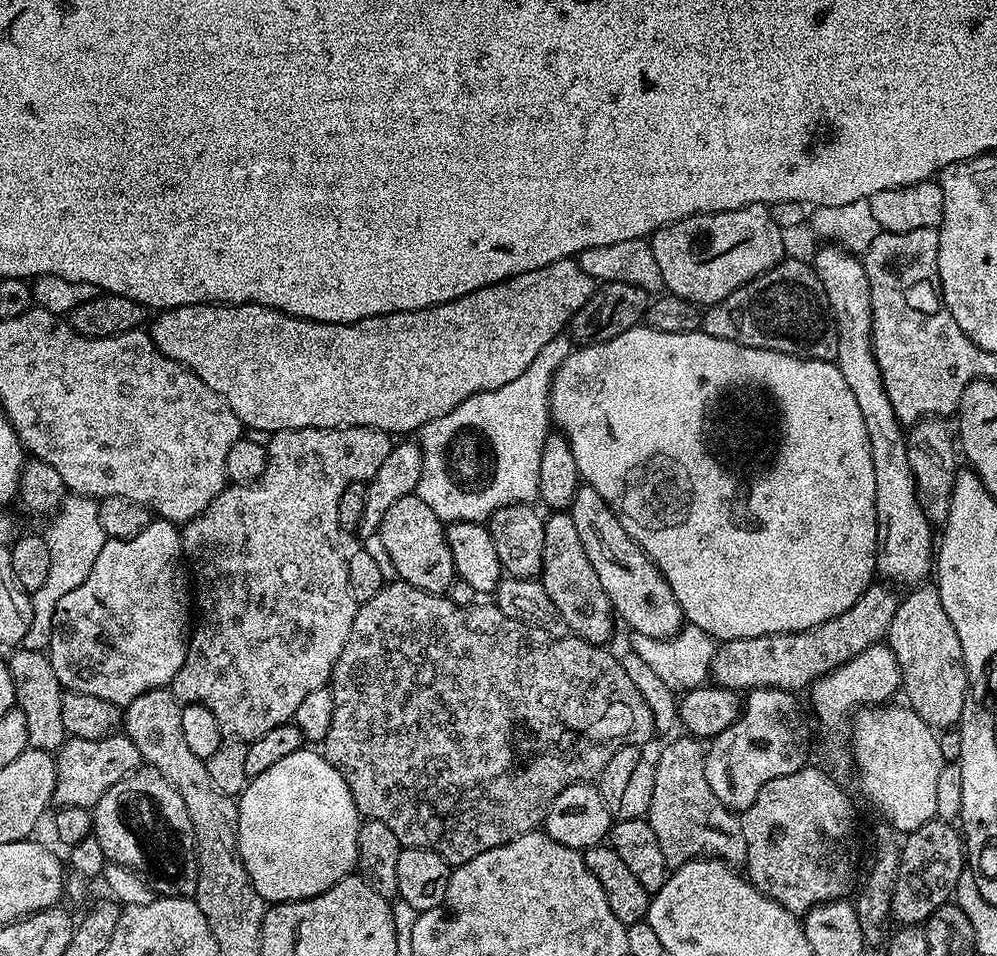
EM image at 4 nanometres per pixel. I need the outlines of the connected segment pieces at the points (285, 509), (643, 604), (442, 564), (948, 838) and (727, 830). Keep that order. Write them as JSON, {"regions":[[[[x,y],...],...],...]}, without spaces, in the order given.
{"regions":[[[[291,428],[271,433],[266,445],[268,461],[263,474],[249,484],[226,486],[210,501],[208,509],[201,516],[195,516],[183,525],[182,552],[194,577],[194,608],[195,611],[196,608],[200,611],[200,617],[197,620],[195,617],[188,641],[188,653],[178,674],[172,679],[170,691],[181,705],[206,706],[206,710],[210,710],[210,714],[218,718],[218,726],[224,731],[225,737],[245,742],[262,738],[266,730],[274,730],[274,726],[289,723],[295,717],[299,704],[305,700],[306,694],[325,687],[331,681],[338,654],[342,654],[342,646],[346,646],[346,638],[350,634],[350,626],[354,622],[358,607],[350,594],[348,558],[345,549],[340,549],[342,529],[338,522],[338,498],[342,498],[346,486],[372,480],[374,474],[378,474],[378,466],[386,462],[386,454],[390,454],[393,443],[393,437],[389,433],[379,432],[376,428]]],[[[582,486],[574,494],[570,509],[578,538],[586,546],[586,558],[598,573],[598,582],[610,598],[615,615],[629,624],[629,629],[650,638],[666,639],[679,632],[685,623],[682,610],[674,598],[674,590],[658,570],[658,566],[643,550],[622,530],[618,518],[612,513],[612,507],[601,498],[598,490]]],[[[415,494],[394,502],[394,506],[386,510],[379,534],[399,579],[405,580],[410,586],[443,596],[457,581],[445,521],[440,520],[438,514],[434,514],[434,510],[430,510],[430,506],[426,506],[426,502],[422,502]]],[[[934,819],[903,837],[904,844],[899,845],[900,865],[892,891],[890,913],[897,925],[923,925],[938,906],[953,899],[958,878],[966,871],[966,845],[963,835],[952,827],[951,823]]],[[[680,734],[654,760],[654,794],[646,819],[654,834],[658,834],[658,846],[662,846],[662,854],[672,870],[697,858],[715,858],[729,866],[743,865],[748,858],[743,819],[718,802],[710,782],[706,782],[705,751],[699,739]]]]}

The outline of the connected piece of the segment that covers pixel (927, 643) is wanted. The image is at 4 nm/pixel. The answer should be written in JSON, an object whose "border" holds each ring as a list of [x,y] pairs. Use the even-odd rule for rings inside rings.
{"border":[[[925,582],[913,587],[908,597],[901,599],[894,610],[894,618],[888,627],[886,643],[888,649],[896,656],[900,671],[900,687],[907,707],[912,708],[922,722],[929,724],[933,730],[955,729],[962,718],[962,710],[966,706],[968,693],[968,671],[964,665],[962,642],[958,642],[958,630],[954,630],[954,622],[946,615],[942,607],[942,598],[938,594],[935,583]]]}

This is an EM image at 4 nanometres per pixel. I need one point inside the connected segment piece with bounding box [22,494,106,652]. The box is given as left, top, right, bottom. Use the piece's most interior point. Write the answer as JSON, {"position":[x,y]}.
{"position":[75,534]}

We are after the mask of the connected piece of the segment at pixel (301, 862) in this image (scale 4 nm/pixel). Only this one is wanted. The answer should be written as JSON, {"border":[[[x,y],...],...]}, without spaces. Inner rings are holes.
{"border":[[[301,750],[294,754],[289,754],[287,758],[282,758],[282,762],[274,762],[274,766],[270,766],[270,770],[262,770],[262,774],[251,777],[244,791],[240,793],[236,805],[238,810],[238,826],[236,827],[238,854],[246,866],[246,874],[250,878],[254,890],[258,890],[258,894],[265,902],[271,902],[272,904],[286,904],[289,900],[309,900],[311,896],[317,896],[333,888],[339,880],[343,880],[345,876],[349,875],[356,868],[358,834],[360,833],[362,817],[356,808],[354,798],[350,794],[350,786],[342,778],[342,774],[338,774],[338,770],[323,754],[319,751],[308,751]]]}

